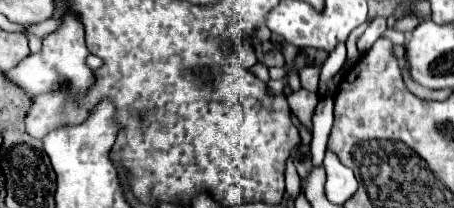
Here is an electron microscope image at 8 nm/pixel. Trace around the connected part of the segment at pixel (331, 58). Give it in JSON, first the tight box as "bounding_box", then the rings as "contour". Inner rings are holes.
{"bounding_box":[318,42,347,98],"contour":[[[339,42],[336,48],[329,53],[327,60],[321,66],[321,74],[319,81],[318,94],[319,98],[323,98],[327,91],[327,83],[339,72],[342,68],[347,56],[346,45]]]}

